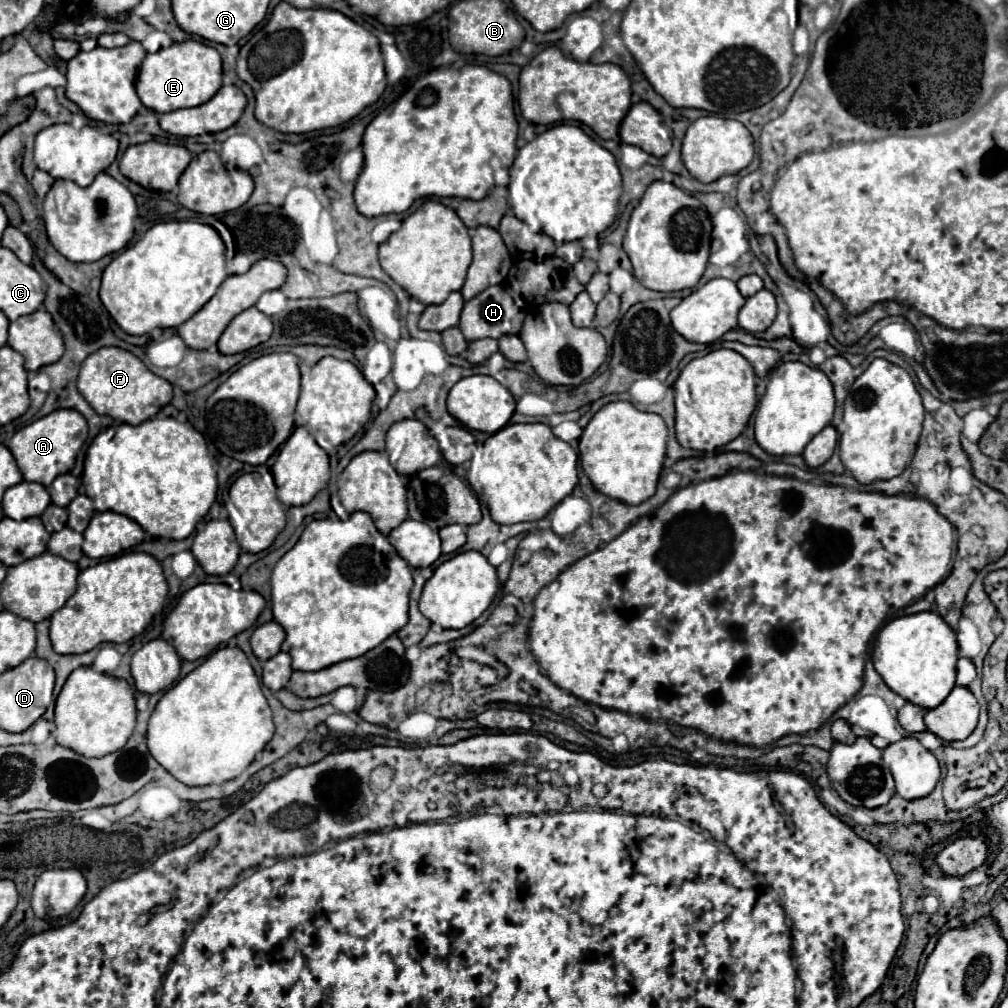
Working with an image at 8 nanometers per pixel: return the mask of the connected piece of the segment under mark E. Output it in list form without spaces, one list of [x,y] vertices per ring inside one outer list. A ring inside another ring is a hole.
[[[195,40],[175,42],[169,48],[161,48],[159,52],[145,56],[137,78],[137,94],[149,110],[165,114],[179,108],[193,108],[205,104],[221,88],[221,78],[221,56],[215,48]]]

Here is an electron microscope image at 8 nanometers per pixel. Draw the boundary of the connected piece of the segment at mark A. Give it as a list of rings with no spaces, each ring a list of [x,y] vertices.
[[[55,410],[29,426],[15,432],[9,442],[9,450],[17,460],[17,466],[27,482],[39,482],[51,486],[59,474],[67,474],[75,466],[77,452],[87,440],[87,422],[77,410]]]

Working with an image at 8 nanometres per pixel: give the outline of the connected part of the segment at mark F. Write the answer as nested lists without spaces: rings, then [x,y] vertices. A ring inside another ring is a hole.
[[[113,346],[101,348],[95,354],[87,356],[79,372],[77,388],[97,414],[111,416],[113,420],[127,422],[127,424],[139,424],[139,422],[145,422],[147,418],[153,418],[173,398],[173,386],[167,380],[155,376],[131,352],[123,348],[113,348]]]

